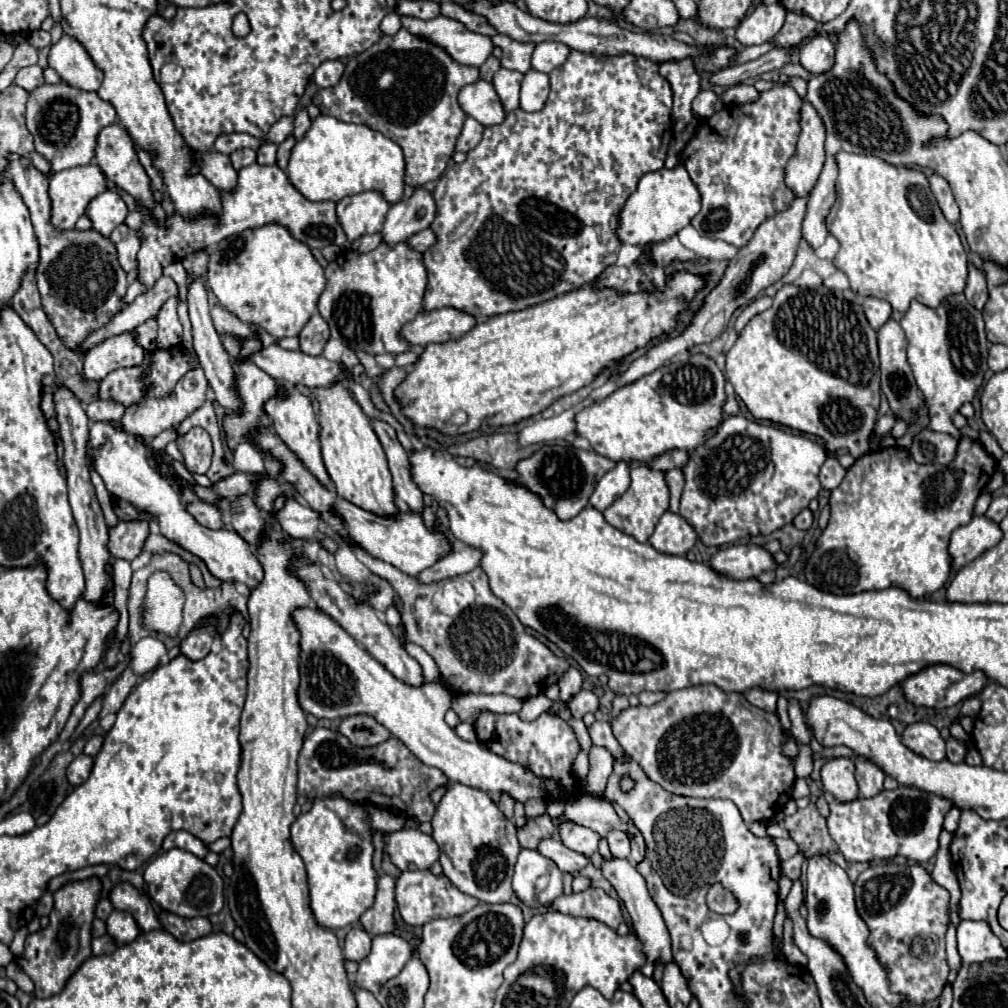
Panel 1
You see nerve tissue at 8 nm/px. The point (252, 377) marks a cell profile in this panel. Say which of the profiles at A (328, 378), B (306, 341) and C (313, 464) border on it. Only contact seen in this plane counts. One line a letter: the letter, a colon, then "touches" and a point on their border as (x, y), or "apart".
A: touches (262, 368)
B: apart
C: touches (265, 409)

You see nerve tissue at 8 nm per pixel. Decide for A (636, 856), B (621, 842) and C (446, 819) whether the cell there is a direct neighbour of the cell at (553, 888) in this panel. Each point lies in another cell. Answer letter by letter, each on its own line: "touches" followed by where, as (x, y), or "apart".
A: apart
B: apart
C: touches (513, 871)

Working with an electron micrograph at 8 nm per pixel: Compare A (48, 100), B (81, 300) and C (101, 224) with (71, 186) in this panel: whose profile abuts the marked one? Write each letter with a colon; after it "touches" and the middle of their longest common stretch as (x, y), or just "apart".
A: touches (74, 166)
B: touches (51, 211)
C: touches (92, 198)

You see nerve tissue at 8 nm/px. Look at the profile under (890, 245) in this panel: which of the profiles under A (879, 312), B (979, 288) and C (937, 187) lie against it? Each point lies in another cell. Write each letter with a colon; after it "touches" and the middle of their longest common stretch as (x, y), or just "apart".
A: touches (883, 300)
B: touches (966, 277)
C: touches (937, 201)

